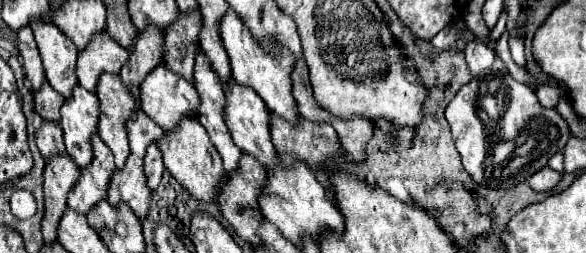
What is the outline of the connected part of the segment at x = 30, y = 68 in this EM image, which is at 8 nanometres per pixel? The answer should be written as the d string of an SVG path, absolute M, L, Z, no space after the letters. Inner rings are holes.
M25 26L19 32L19 36L17 36L17 48L19 48L19 54L23 58L25 76L31 82L33 90L37 92L43 86L43 82L45 82L45 70L43 70L43 62L41 62L41 56L39 56L37 42L35 42L33 32L31 32L29 26Z

